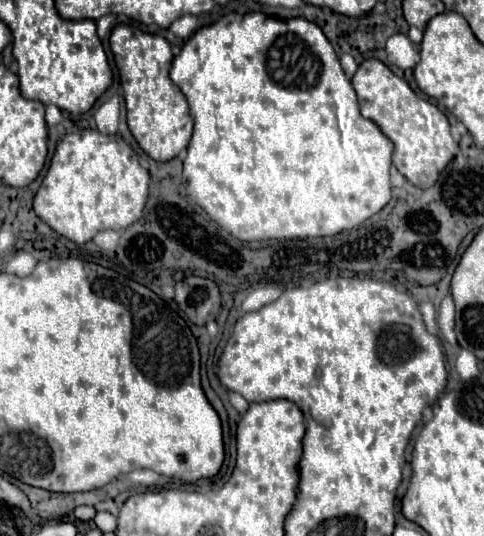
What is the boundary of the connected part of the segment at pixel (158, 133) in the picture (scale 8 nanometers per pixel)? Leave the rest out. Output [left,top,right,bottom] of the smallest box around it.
[109,25,193,162]

